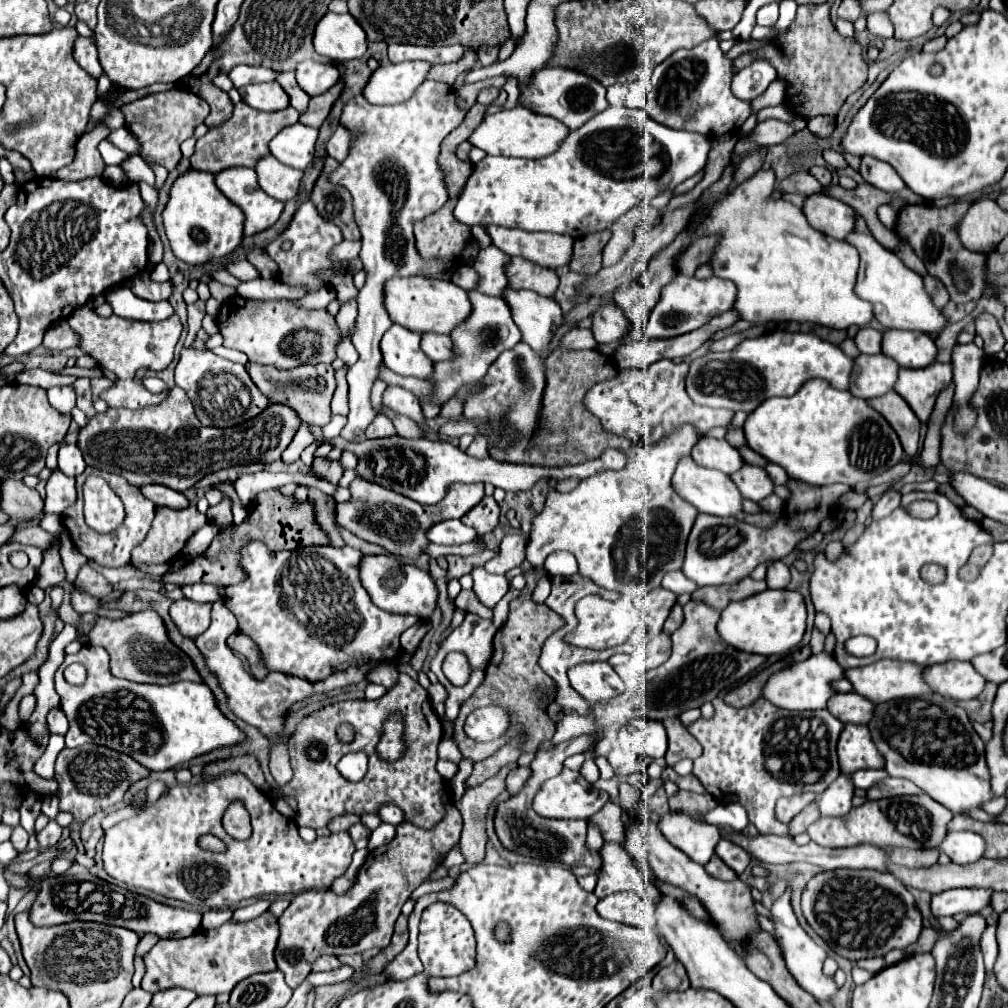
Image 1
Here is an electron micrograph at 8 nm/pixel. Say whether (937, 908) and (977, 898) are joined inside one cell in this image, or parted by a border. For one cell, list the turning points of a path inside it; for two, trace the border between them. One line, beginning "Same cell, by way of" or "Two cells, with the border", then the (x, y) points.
Same cell, by way of (957, 906)

